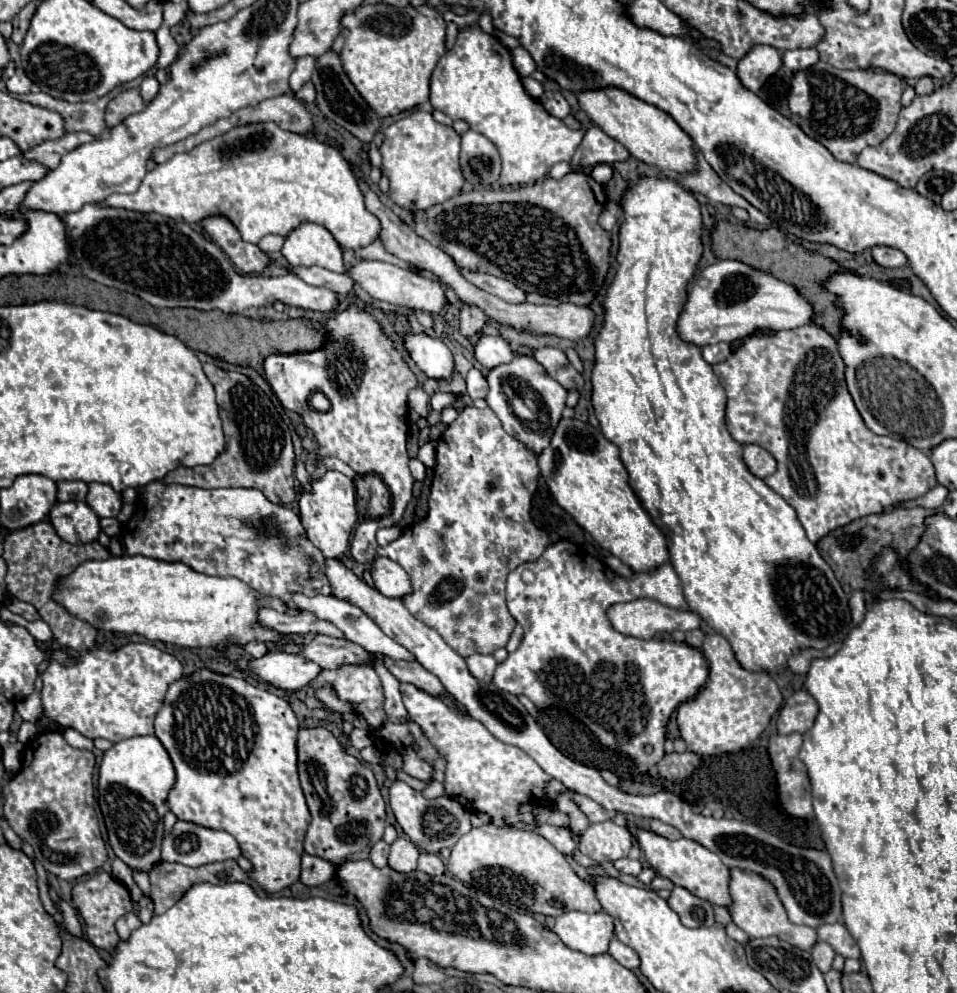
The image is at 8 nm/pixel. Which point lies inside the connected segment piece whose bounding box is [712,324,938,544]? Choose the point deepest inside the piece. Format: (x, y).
(786, 392)

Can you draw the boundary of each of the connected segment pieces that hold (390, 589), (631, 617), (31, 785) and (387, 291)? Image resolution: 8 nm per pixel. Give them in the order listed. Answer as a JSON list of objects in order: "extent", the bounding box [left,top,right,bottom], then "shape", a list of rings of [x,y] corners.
[{"extent":[372,558,412,598],"shape":[[[376,558],[372,564],[372,578],[376,590],[388,598],[404,598],[412,594],[412,584],[406,570],[390,558]]]},{"extent":[608,598,700,638],"shape":[[[638,598],[626,604],[614,604],[608,610],[612,626],[628,636],[652,638],[658,632],[694,630],[700,626],[700,616],[690,610],[668,608],[650,598]]]},{"extent":[2,732,108,880],"shape":[[[60,732],[40,734],[32,746],[18,774],[2,786],[4,818],[22,840],[32,844],[46,872],[62,880],[90,874],[108,860],[94,810],[94,754],[68,746]]]},{"extent":[344,260,446,312],"shape":[[[358,260],[354,266],[350,266],[344,272],[348,278],[354,280],[354,284],[358,284],[364,292],[368,292],[370,296],[384,300],[388,304],[394,306],[402,306],[402,308],[412,308],[412,310],[424,310],[424,312],[440,312],[440,308],[444,306],[446,298],[444,298],[444,290],[438,286],[438,282],[424,278],[422,274],[414,272],[414,270],[402,270],[394,264],[386,264],[386,262],[378,262],[378,260]]]}]

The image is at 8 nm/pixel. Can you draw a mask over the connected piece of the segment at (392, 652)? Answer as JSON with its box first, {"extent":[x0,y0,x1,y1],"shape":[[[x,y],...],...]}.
{"extent":[292,594,414,660],"shape":[[[294,594],[294,596],[292,596],[292,602],[294,602],[300,610],[310,610],[310,612],[314,612],[318,618],[330,620],[336,628],[340,628],[340,630],[344,632],[346,640],[350,640],[350,642],[362,646],[362,648],[368,650],[368,652],[382,652],[384,656],[394,658],[394,660],[414,660],[414,656],[410,656],[410,652],[406,652],[406,648],[402,648],[398,642],[390,640],[390,638],[378,628],[378,624],[376,624],[370,616],[366,616],[366,614],[364,614],[358,606],[354,606],[354,604],[348,604],[348,602],[344,602],[344,600],[336,598],[336,596],[314,596],[314,598],[308,598],[308,596],[302,596],[302,594]]]}

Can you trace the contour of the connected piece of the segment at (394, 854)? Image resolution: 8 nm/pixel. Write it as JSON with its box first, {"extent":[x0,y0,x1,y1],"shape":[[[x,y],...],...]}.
{"extent":[388,838,418,872],"shape":[[[398,838],[392,846],[390,846],[390,856],[388,856],[388,864],[390,868],[394,868],[396,872],[412,872],[416,870],[416,862],[418,862],[418,848],[408,840],[408,838]]]}

